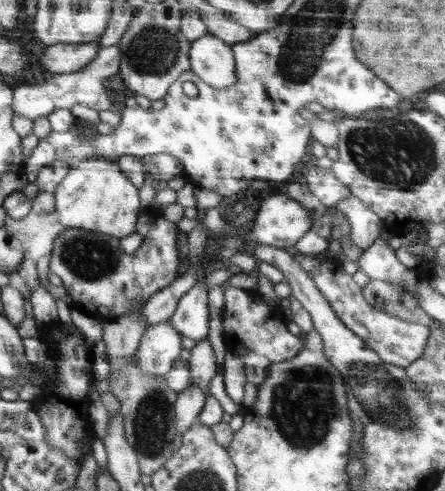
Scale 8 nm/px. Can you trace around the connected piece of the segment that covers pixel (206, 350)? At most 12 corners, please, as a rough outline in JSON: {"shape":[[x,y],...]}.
{"shape":[[209,336],[191,349],[193,384],[209,395],[209,382],[218,373]]}

